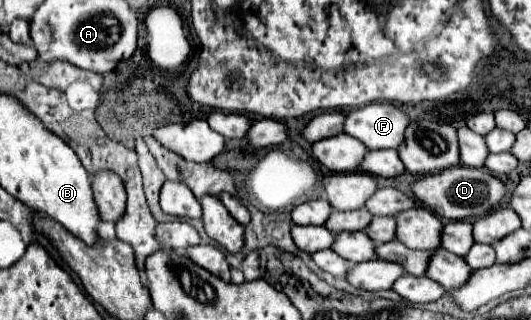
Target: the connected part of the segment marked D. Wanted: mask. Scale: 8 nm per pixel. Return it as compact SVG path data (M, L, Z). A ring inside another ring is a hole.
M450 167L434 175L426 175L424 179L414 183L414 195L426 207L430 207L438 217L450 221L462 221L468 217L482 217L492 207L500 205L506 197L506 185L498 177L486 173L486 169L472 167Z

